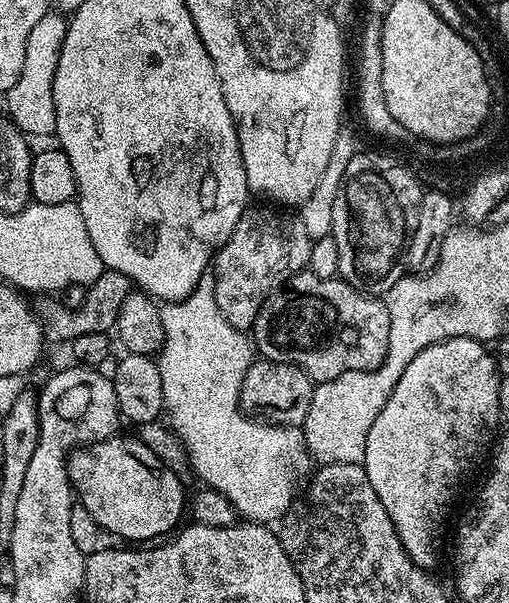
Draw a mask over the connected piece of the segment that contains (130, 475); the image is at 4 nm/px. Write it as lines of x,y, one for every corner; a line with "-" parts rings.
116,434
114,436
109,437
107,440
102,440
99,443
88,444
86,446
79,446
74,449
66,457
66,468
68,472
68,478
71,483
71,487
73,489
74,495
77,497
78,503
83,505
85,510
92,515
93,522
99,525
100,529
104,533
112,532
115,536
120,536
120,541
123,542
155,542
160,538
166,537
171,527
174,526
175,523
178,522
179,519
182,518
183,512
185,516
185,500
183,504
183,484
179,481
179,476
174,472
173,469
170,468
167,464
162,464
159,461
159,456
154,452
153,449
150,448
147,444
142,444
139,440
134,440
131,436
123,436
123,434

